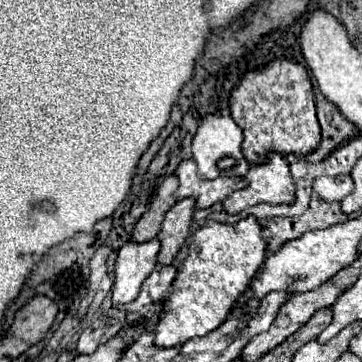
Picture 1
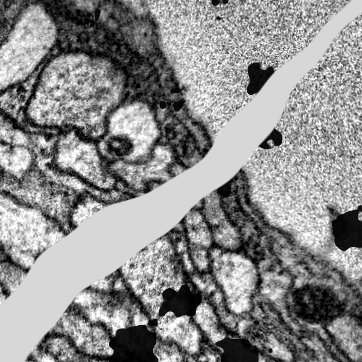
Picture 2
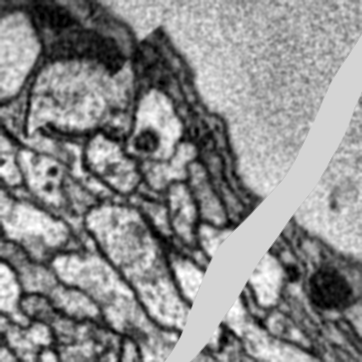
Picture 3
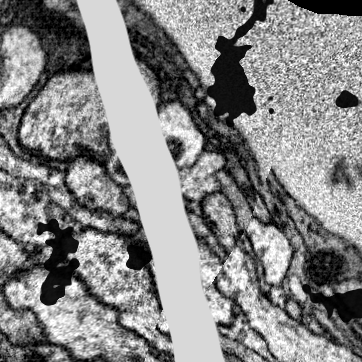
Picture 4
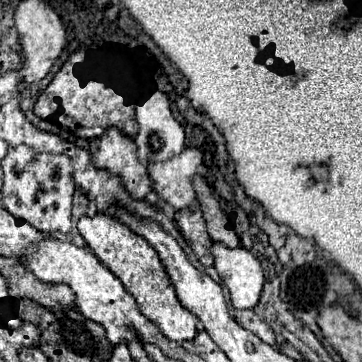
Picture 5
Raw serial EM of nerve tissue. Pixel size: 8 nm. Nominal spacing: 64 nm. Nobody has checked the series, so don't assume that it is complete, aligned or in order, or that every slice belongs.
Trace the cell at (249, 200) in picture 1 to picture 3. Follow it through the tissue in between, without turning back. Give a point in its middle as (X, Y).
(106, 157)

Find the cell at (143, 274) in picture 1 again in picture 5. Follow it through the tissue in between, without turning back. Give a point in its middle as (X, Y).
(242, 274)

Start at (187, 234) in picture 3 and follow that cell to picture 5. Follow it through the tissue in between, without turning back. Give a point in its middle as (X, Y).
(192, 223)

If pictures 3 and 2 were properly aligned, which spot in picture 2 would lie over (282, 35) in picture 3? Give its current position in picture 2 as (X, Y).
(268, 37)

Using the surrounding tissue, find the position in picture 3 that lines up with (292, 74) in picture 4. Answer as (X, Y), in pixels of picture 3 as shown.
(275, 61)

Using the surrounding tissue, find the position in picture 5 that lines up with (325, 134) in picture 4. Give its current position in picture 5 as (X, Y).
(303, 143)

